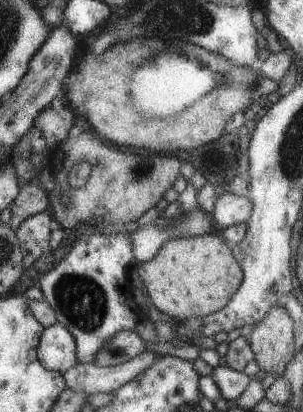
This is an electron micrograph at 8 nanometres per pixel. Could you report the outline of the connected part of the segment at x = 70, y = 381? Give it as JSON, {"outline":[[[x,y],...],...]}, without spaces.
{"outline":[[[143,350],[127,362],[115,366],[97,366],[93,363],[75,363],[62,372],[65,389],[83,392],[111,392],[139,376],[155,358],[155,353]]]}

